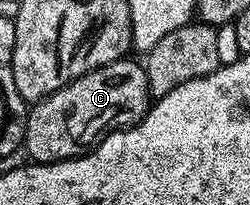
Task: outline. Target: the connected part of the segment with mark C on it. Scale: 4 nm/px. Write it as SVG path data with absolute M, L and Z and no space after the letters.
M123 57L115 63L92 69L45 99L37 100L29 108L22 142L27 156L36 163L74 159L85 155L103 135L133 127L151 106L145 66L141 62L133 63L130 57Z

